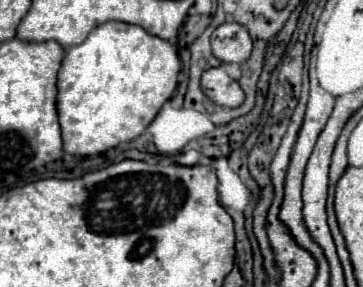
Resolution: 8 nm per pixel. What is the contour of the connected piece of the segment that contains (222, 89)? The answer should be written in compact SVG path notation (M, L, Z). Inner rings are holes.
M221 67L207 69L203 73L201 89L211 101L215 101L223 107L239 107L245 97L241 85L237 81L233 81Z

